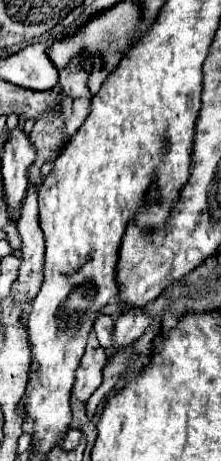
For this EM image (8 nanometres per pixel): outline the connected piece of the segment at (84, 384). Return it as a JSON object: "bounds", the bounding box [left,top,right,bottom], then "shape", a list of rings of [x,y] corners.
{"bounds":[73,331,109,403],"shape":[[[91,331],[85,355],[83,355],[81,365],[79,365],[77,373],[75,373],[75,385],[73,385],[73,395],[81,403],[87,403],[91,393],[101,385],[103,369],[107,365],[107,359],[109,359],[107,351],[97,343],[97,337]]]}

